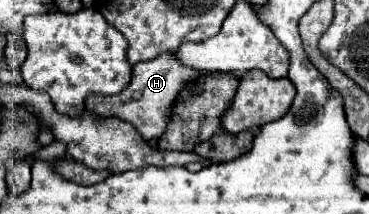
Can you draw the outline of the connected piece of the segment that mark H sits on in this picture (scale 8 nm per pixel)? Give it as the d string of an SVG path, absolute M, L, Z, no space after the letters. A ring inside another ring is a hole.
M166 52L154 60L136 64L132 68L132 80L130 84L118 94L118 96L90 96L90 100L86 100L86 110L92 112L94 118L120 118L128 124L132 124L136 128L136 132L146 140L158 140L158 136L162 136L162 132L166 130L168 124L168 116L170 116L170 106L176 100L178 88L182 88L182 84L194 80L198 76L196 70L190 68L182 68L182 64L176 62L174 52Z

